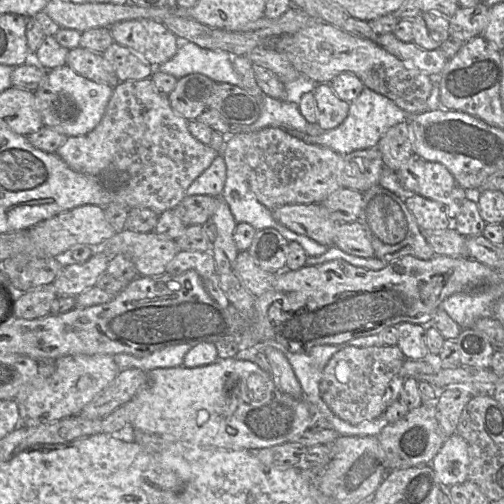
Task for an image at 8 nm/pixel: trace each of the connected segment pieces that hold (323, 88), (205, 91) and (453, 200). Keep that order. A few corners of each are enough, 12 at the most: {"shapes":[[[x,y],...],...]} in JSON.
{"shapes":[[[330,83],[312,91],[317,124],[327,131],[341,125],[349,103]],[[200,73],[179,78],[168,95],[187,121],[207,109],[214,84]],[[418,156],[395,172],[408,194],[456,219],[469,194],[444,165]]]}

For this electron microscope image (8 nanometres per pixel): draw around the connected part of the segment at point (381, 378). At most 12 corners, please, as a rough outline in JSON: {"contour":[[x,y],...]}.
{"contour":[[347,346],[327,362],[320,395],[356,425],[385,412],[399,346]]}

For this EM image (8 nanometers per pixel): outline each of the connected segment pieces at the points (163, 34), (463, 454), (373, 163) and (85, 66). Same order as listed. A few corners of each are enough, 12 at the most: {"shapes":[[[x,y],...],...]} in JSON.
{"shapes":[[[152,19],[119,22],[115,43],[153,67],[169,61],[178,37]],[[454,433],[430,465],[441,485],[468,480],[468,444]],[[377,147],[342,156],[341,188],[361,193],[379,184]],[[78,46],[66,65],[114,88],[120,81],[102,54]]]}

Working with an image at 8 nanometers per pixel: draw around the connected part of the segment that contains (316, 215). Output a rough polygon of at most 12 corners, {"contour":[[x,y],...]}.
{"contour":[[321,203],[272,210],[289,230],[330,247],[336,226]]}

